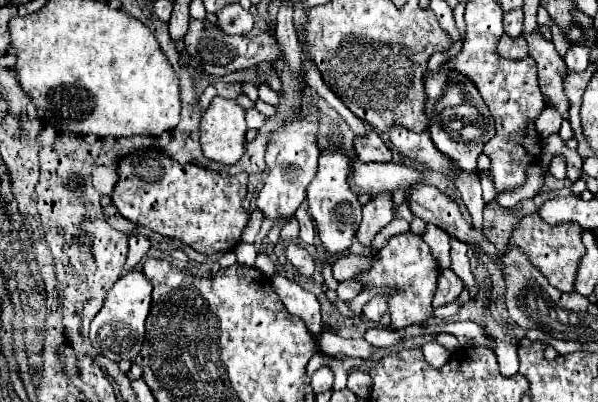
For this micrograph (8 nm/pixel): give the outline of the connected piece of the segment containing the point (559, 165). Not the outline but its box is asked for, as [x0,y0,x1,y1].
[549,154,567,180]

